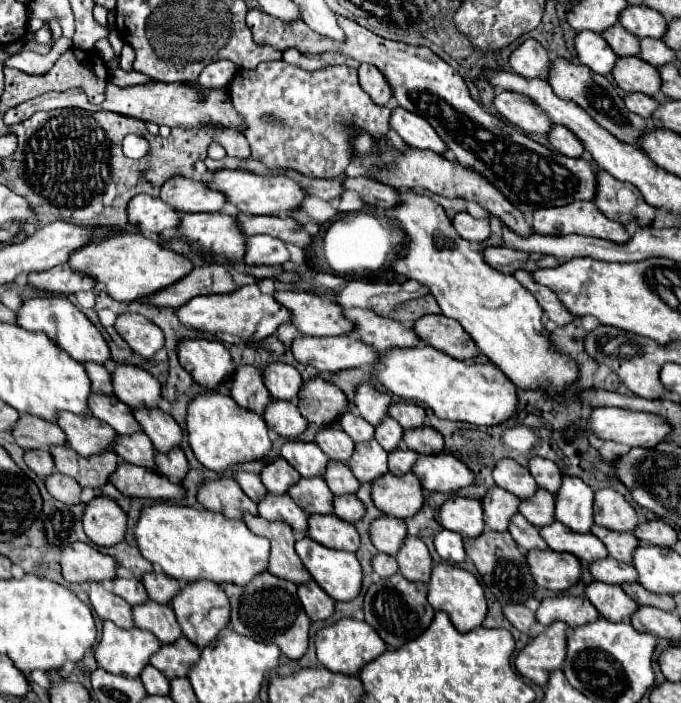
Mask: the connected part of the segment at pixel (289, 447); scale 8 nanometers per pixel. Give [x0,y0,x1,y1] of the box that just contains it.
[281,441,327,477]

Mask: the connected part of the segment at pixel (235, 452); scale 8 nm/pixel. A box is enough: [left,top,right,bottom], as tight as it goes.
[187,391,273,475]

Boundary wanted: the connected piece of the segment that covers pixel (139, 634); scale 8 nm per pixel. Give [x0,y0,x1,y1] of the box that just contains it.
[95,621,161,679]

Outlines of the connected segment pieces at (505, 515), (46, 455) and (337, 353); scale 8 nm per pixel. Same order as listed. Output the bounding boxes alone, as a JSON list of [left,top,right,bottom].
[[483,487,519,531],[25,449,55,477],[291,337,377,371]]

